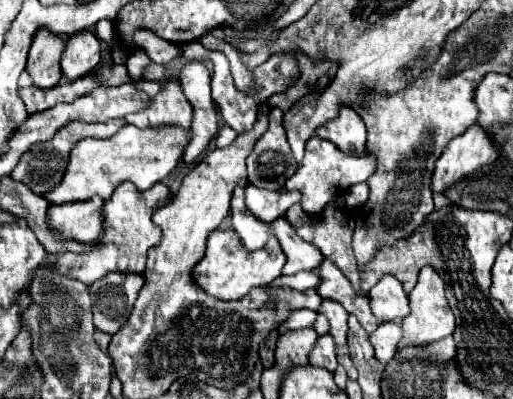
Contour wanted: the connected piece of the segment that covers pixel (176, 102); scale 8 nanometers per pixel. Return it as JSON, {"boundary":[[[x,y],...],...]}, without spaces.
{"boundary":[[[169,78],[163,82],[159,94],[151,98],[147,110],[133,112],[125,120],[139,128],[155,128],[165,124],[187,128],[191,124],[191,114],[193,114],[193,108],[185,98],[179,80]]]}

